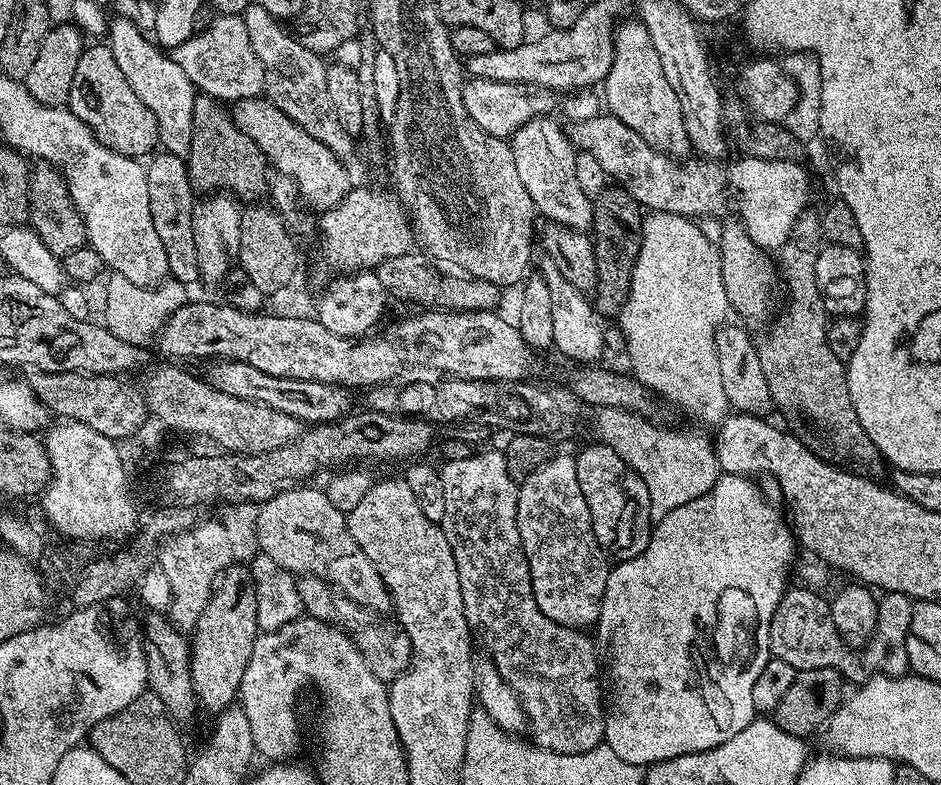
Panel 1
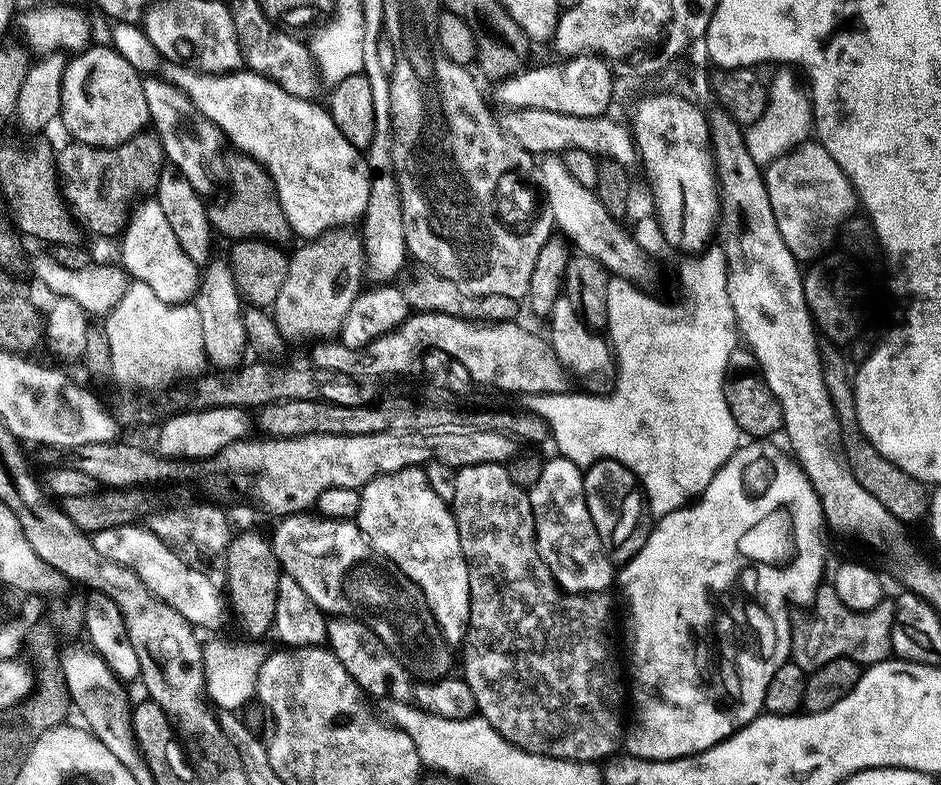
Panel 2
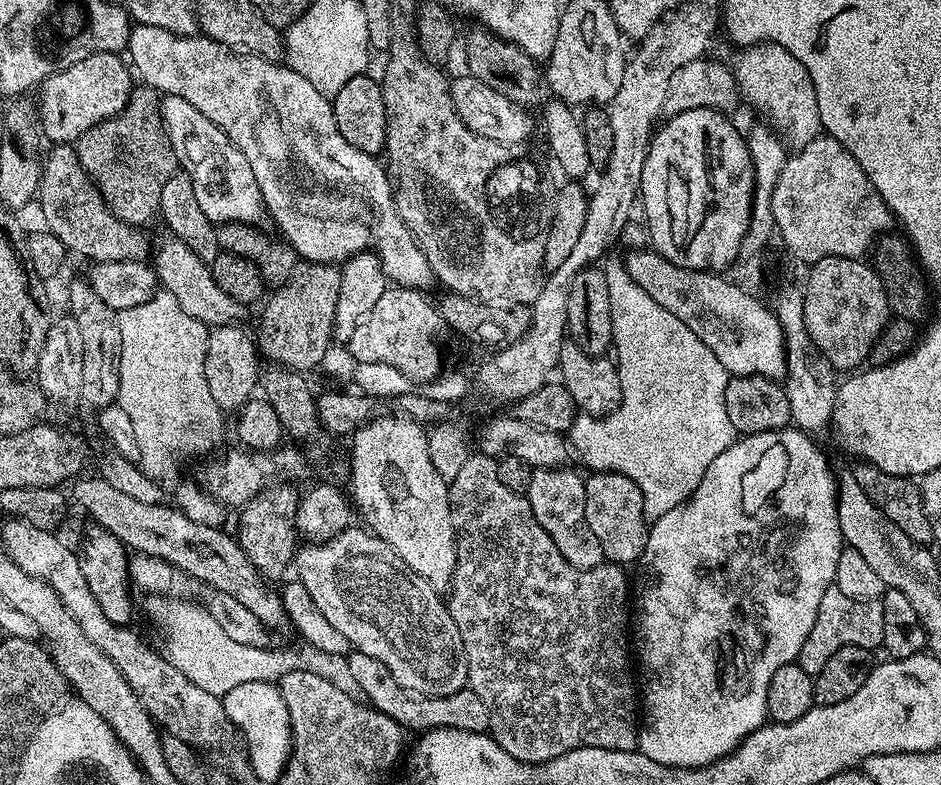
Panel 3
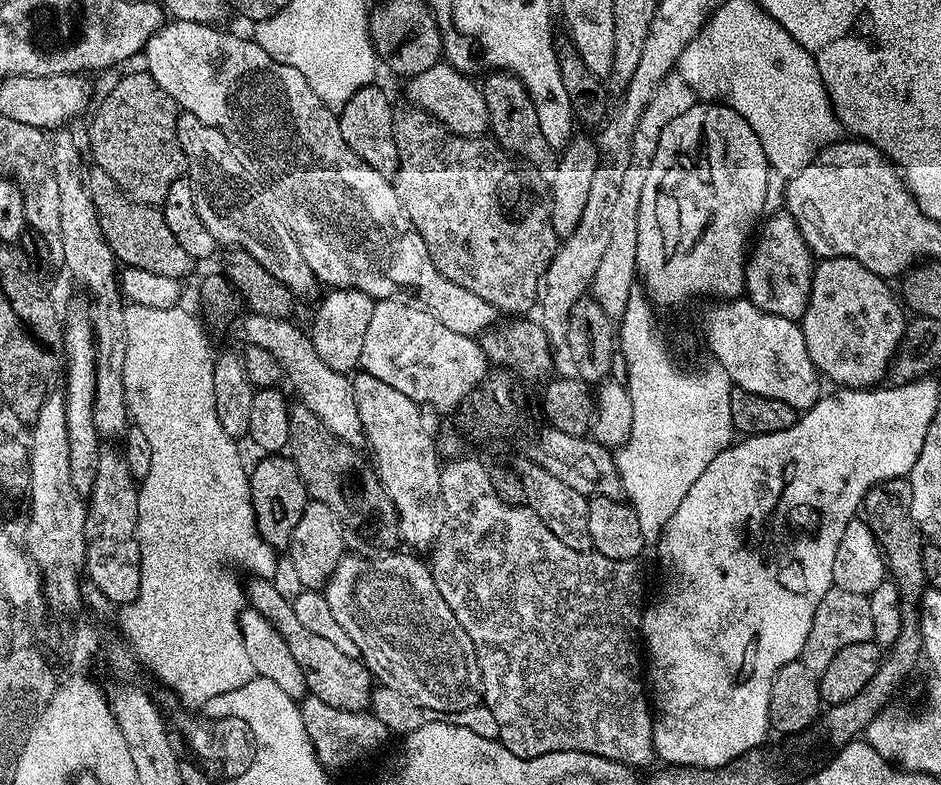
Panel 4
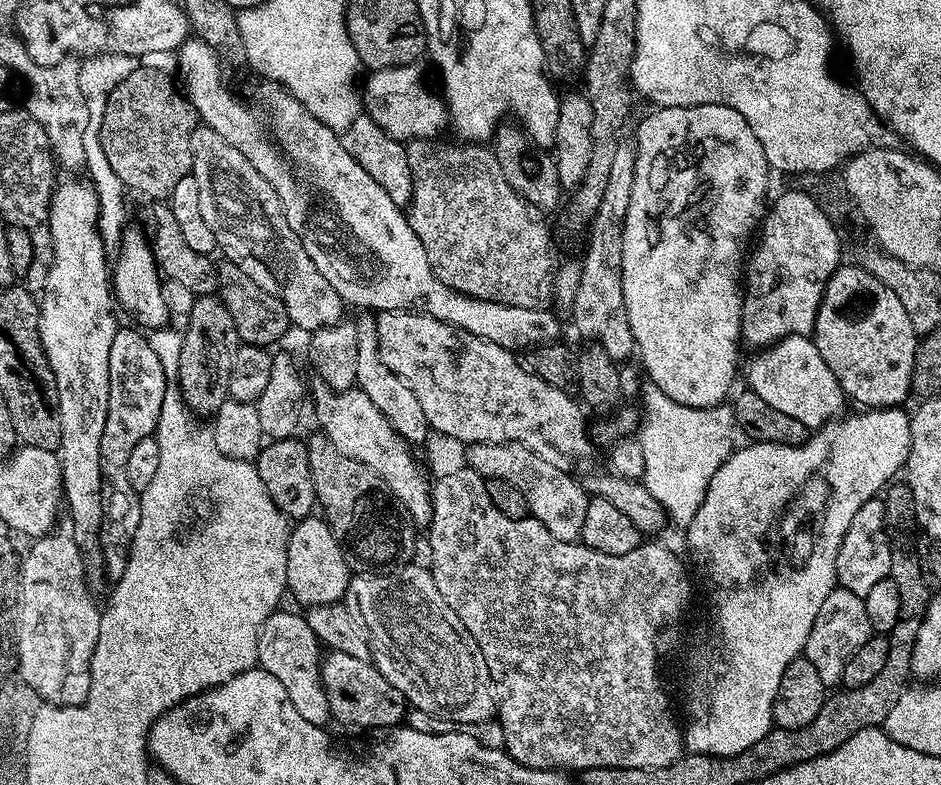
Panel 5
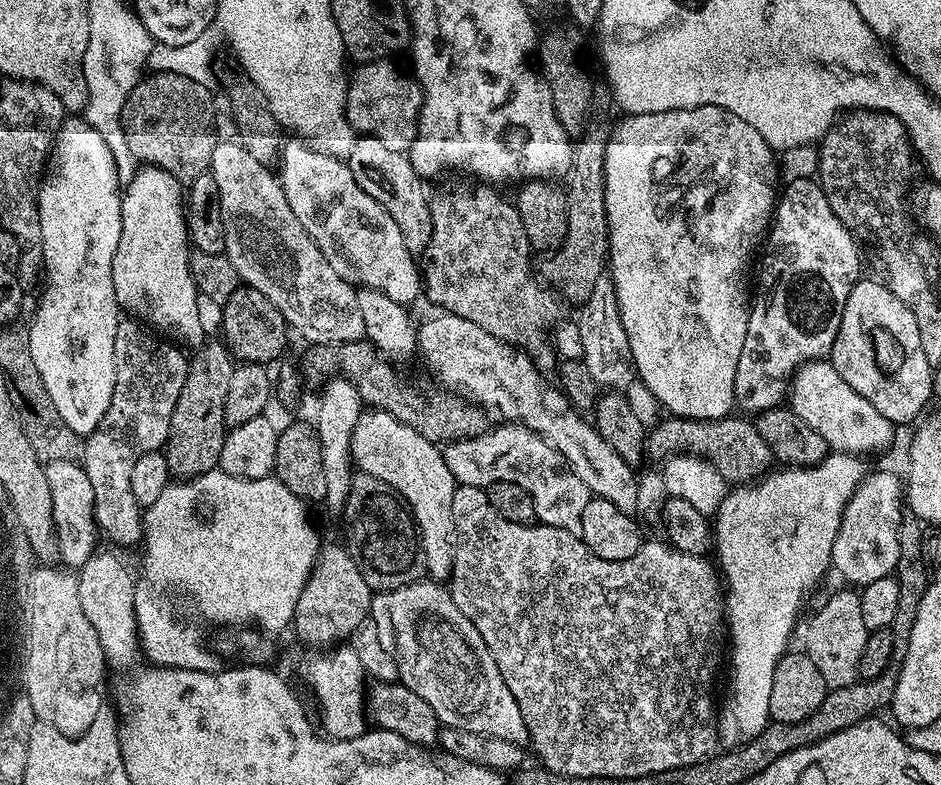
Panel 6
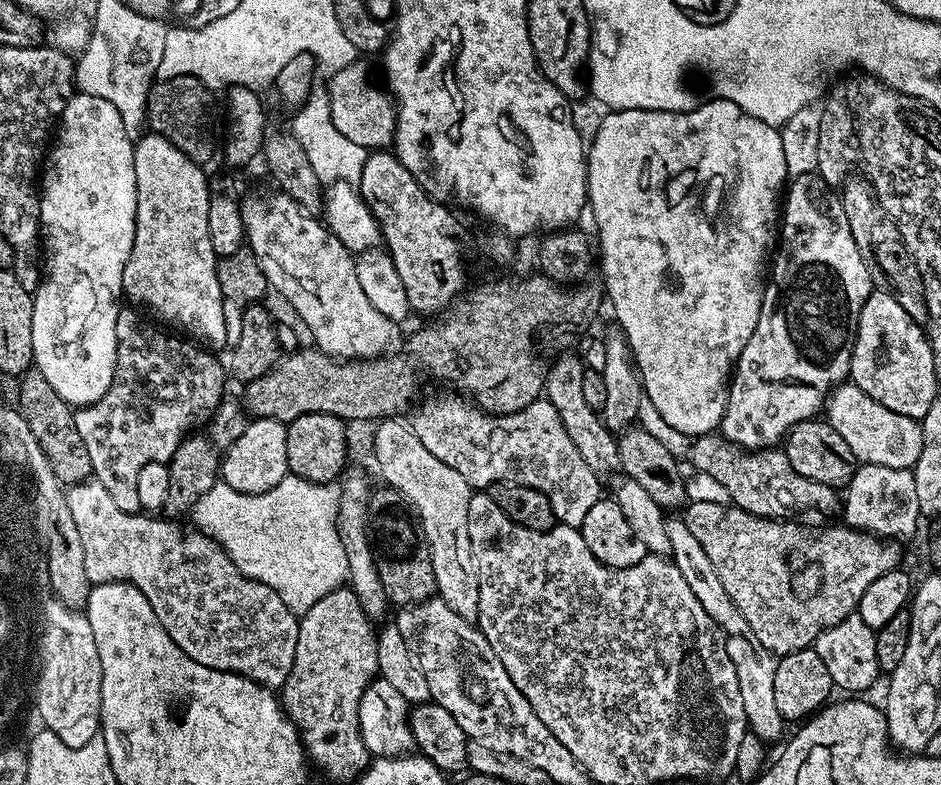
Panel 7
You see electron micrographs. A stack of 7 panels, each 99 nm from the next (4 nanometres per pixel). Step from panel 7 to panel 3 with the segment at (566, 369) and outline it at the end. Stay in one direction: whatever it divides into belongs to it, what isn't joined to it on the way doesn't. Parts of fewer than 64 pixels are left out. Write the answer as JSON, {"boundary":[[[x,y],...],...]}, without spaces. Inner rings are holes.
{"boundary":[[[404,36],[398,37],[397,40],[393,39],[386,57],[388,57],[388,65],[384,68],[380,86],[386,106],[386,142],[384,143],[384,152],[386,157],[388,156],[386,171],[388,179],[392,182],[392,197],[396,203],[398,214],[404,225],[412,231],[412,236],[418,242],[422,254],[426,254],[426,262],[430,262],[433,277],[439,283],[441,280],[447,291],[456,292],[471,300],[480,300],[483,304],[527,304],[531,306],[534,298],[538,298],[538,290],[542,283],[542,273],[544,272],[542,254],[546,250],[546,238],[552,221],[552,206],[549,197],[547,195],[544,197],[544,188],[540,185],[540,172],[536,169],[535,162],[528,156],[519,156],[516,153],[519,151],[515,147],[499,144],[470,131],[466,122],[462,122],[462,118],[458,118],[456,113],[449,77],[444,77],[437,65],[424,59],[424,53],[420,51],[415,39],[407,40]]]}

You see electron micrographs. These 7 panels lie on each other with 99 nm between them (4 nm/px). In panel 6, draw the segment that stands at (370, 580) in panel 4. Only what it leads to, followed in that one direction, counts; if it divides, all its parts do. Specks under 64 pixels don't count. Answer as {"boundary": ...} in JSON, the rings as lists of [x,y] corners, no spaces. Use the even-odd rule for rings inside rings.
{"boundary":[[[421,578],[401,588],[377,591],[372,597],[370,620],[378,630],[378,638],[384,649],[392,653],[399,683],[426,698],[441,725],[483,736],[506,738],[506,742],[521,746],[529,743],[522,710],[518,710],[518,702],[514,694],[510,694],[482,634],[478,634],[470,618],[466,618],[466,614],[454,606],[451,591],[443,583]]]}

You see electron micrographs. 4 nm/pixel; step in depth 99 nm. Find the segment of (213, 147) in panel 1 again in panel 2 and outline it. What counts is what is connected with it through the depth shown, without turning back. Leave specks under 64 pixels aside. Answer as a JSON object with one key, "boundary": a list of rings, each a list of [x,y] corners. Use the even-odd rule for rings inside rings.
{"boundary":[[[239,150],[232,154],[228,160],[228,197],[221,204],[207,205],[208,221],[216,232],[232,236],[233,241],[263,238],[274,244],[287,245],[287,240],[293,239],[294,233],[290,222],[286,222],[286,214],[282,214],[270,174],[253,156]]]}

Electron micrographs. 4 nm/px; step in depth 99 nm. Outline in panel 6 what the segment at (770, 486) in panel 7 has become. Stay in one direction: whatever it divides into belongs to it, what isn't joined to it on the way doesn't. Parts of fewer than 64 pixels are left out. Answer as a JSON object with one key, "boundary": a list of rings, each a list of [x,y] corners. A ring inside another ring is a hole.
{"boundary":[[[668,416],[659,419],[645,437],[645,453],[660,461],[677,454],[701,456],[722,474],[725,483],[744,484],[767,471],[773,463],[772,451],[763,442],[753,421],[727,416],[714,420],[690,420]]]}

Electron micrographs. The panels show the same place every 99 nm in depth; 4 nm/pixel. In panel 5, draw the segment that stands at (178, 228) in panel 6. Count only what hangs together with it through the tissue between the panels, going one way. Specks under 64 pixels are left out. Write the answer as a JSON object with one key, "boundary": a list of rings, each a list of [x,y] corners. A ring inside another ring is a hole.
{"boundary":[[[125,227],[120,237],[117,256],[114,256],[114,267],[110,272],[110,286],[114,291],[114,300],[137,320],[135,323],[141,329],[159,330],[169,323],[170,313],[168,301],[164,298],[164,284],[158,271],[156,256],[152,245],[138,229]]]}

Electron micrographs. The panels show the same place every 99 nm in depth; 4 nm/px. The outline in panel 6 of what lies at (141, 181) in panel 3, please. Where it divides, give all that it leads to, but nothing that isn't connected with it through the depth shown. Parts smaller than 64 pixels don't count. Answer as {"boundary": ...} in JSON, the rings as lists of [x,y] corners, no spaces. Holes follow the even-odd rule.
{"boundary":[[[152,72],[141,78],[126,98],[122,117],[125,141],[129,143],[133,158],[141,165],[166,170],[184,182],[191,182],[195,176],[209,171],[212,151],[218,143],[216,104],[212,101],[212,90],[209,85],[194,82],[194,78],[173,72]]]}

